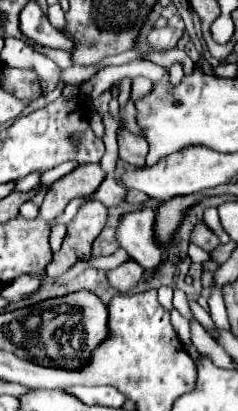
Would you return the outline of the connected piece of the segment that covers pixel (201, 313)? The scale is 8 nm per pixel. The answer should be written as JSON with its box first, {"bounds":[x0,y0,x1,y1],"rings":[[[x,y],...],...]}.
{"bounds":[190,303,214,327],"rings":[[[190,303],[190,307],[192,307],[192,313],[194,313],[196,321],[200,321],[204,327],[214,327],[214,323],[212,323],[212,319],[210,319],[208,311],[204,311],[198,303]]]}

